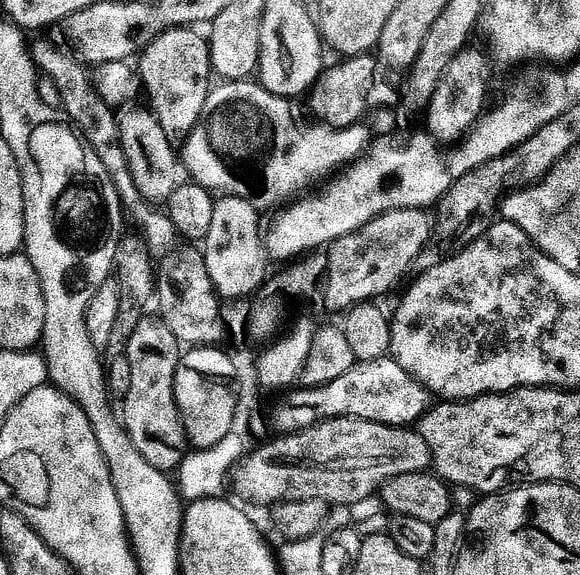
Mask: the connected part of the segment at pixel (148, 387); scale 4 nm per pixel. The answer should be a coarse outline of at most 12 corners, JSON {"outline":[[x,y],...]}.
{"outline":[[160,318],[127,344],[124,428],[167,474],[190,444],[174,390],[182,348]]}

